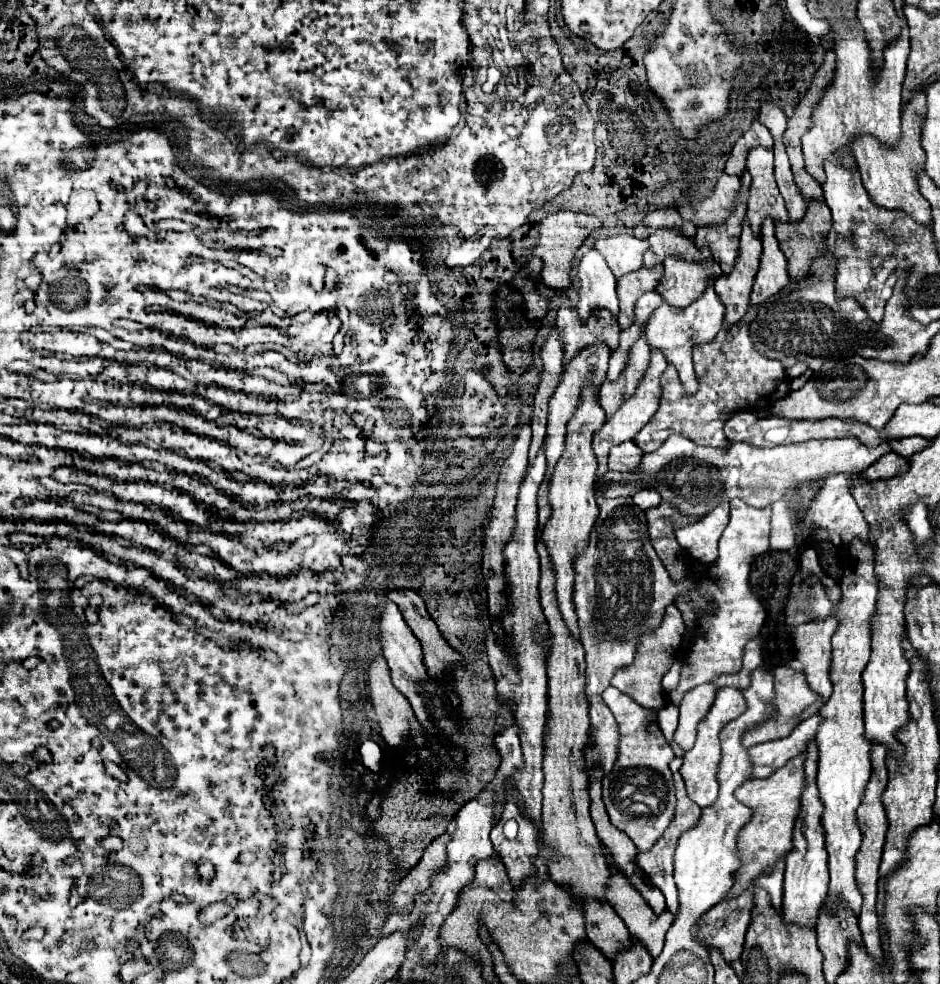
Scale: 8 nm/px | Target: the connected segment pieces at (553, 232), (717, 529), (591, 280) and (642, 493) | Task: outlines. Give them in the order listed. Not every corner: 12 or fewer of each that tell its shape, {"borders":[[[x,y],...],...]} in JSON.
{"borders":[[[583,212],[549,214],[533,256],[545,286],[571,286],[577,248],[603,226]],[[729,504],[679,528],[677,540],[693,560],[717,560],[717,542],[729,522]],[[593,248],[579,262],[579,318],[619,312],[615,276]],[[639,490],[633,502],[641,508],[655,508],[661,496],[655,490]]]}

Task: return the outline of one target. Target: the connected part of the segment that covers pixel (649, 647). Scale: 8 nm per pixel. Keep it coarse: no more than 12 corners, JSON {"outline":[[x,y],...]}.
{"outline":[[667,608],[661,628],[645,632],[631,666],[611,686],[661,710],[661,678],[681,644],[685,622]]}

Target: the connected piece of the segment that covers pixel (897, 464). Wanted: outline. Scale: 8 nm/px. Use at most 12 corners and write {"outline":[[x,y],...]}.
{"outline":[[889,452],[861,476],[889,480],[907,472],[909,458]]}

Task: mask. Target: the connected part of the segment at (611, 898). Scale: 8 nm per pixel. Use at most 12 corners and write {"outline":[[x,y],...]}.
{"outline":[[611,854],[607,902],[653,958],[663,950],[675,916],[651,906],[615,872]]}

